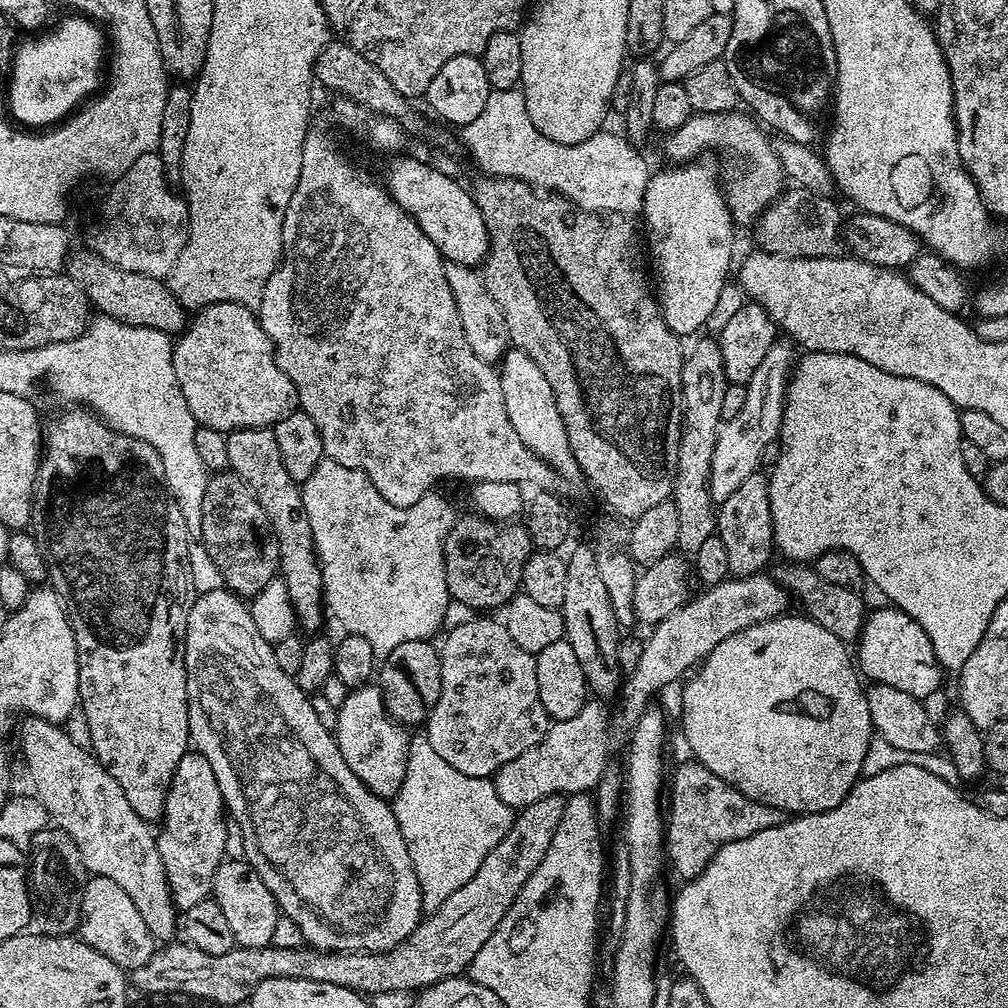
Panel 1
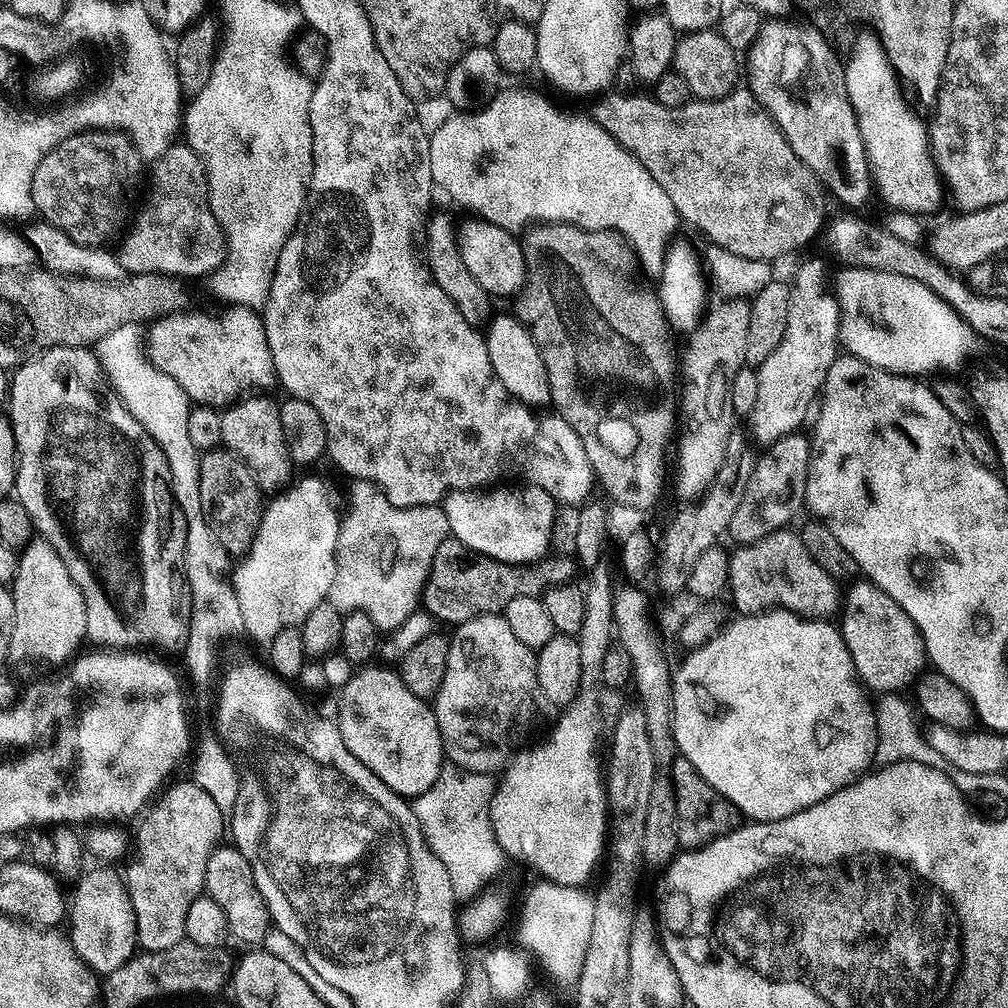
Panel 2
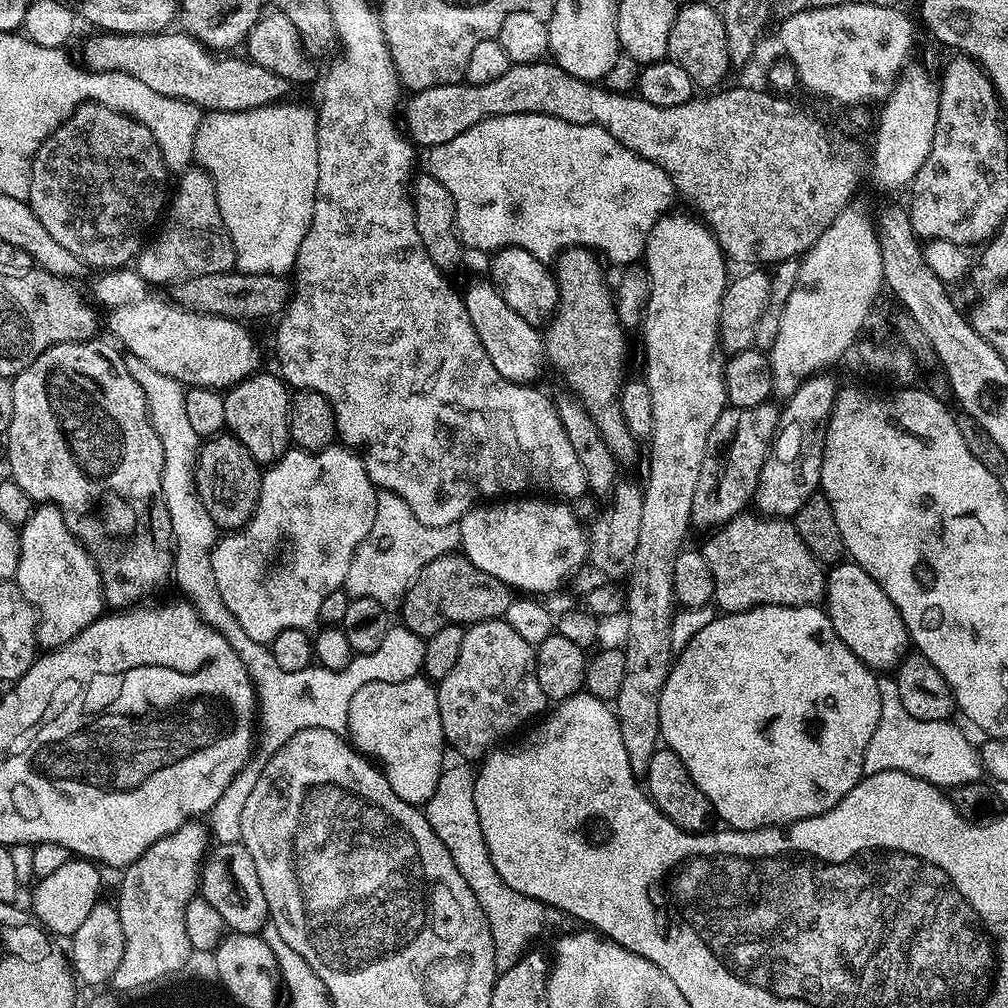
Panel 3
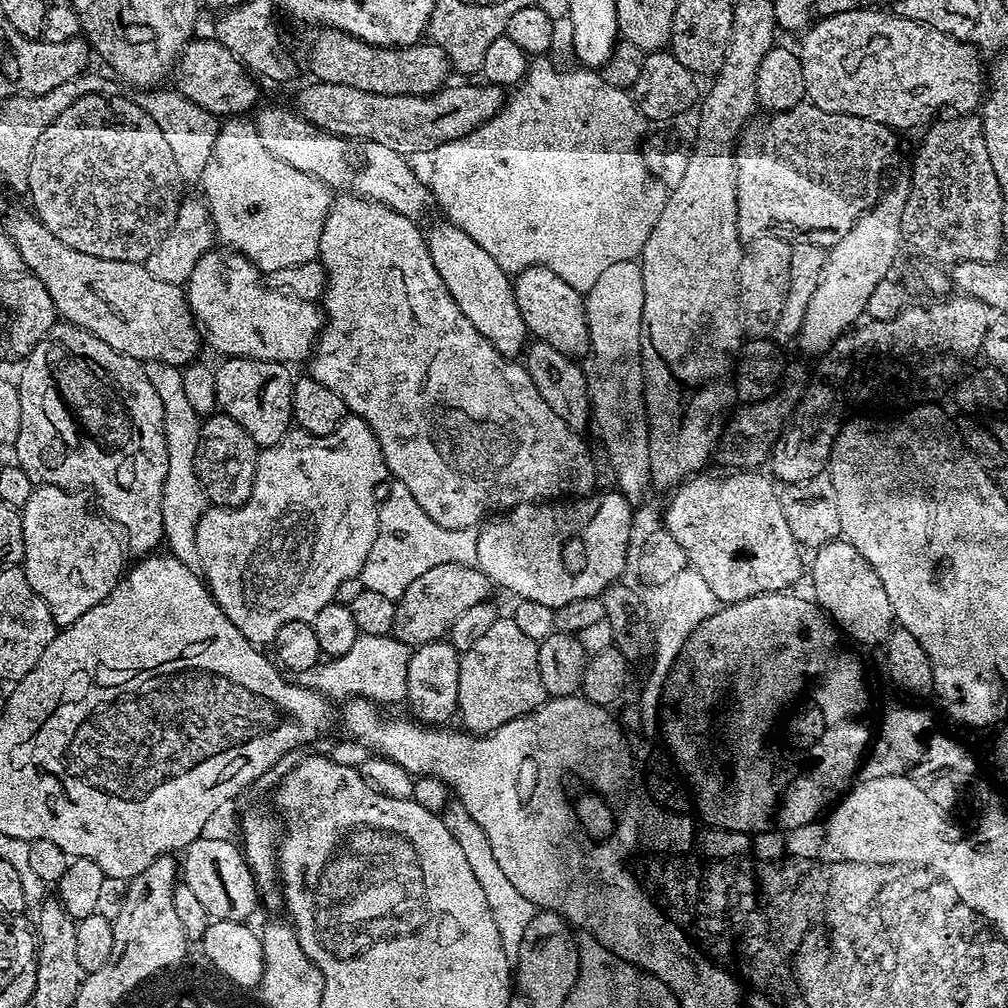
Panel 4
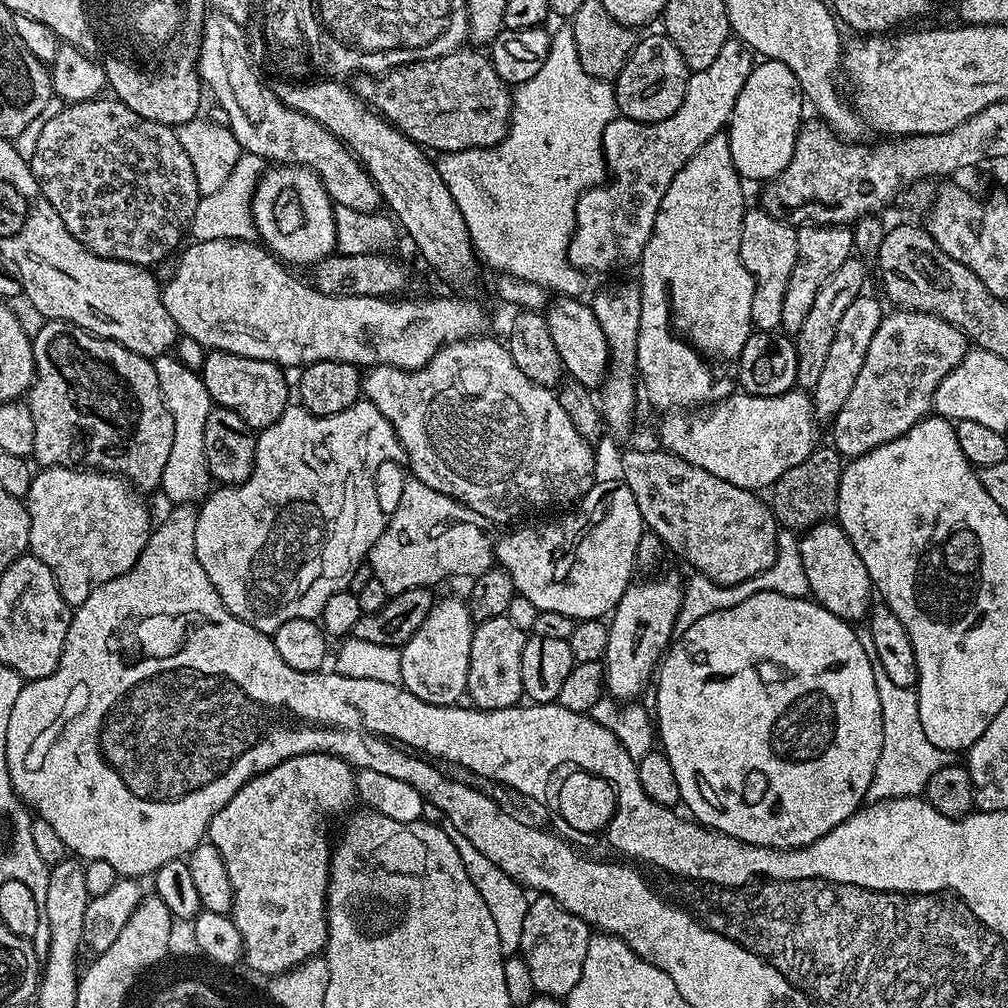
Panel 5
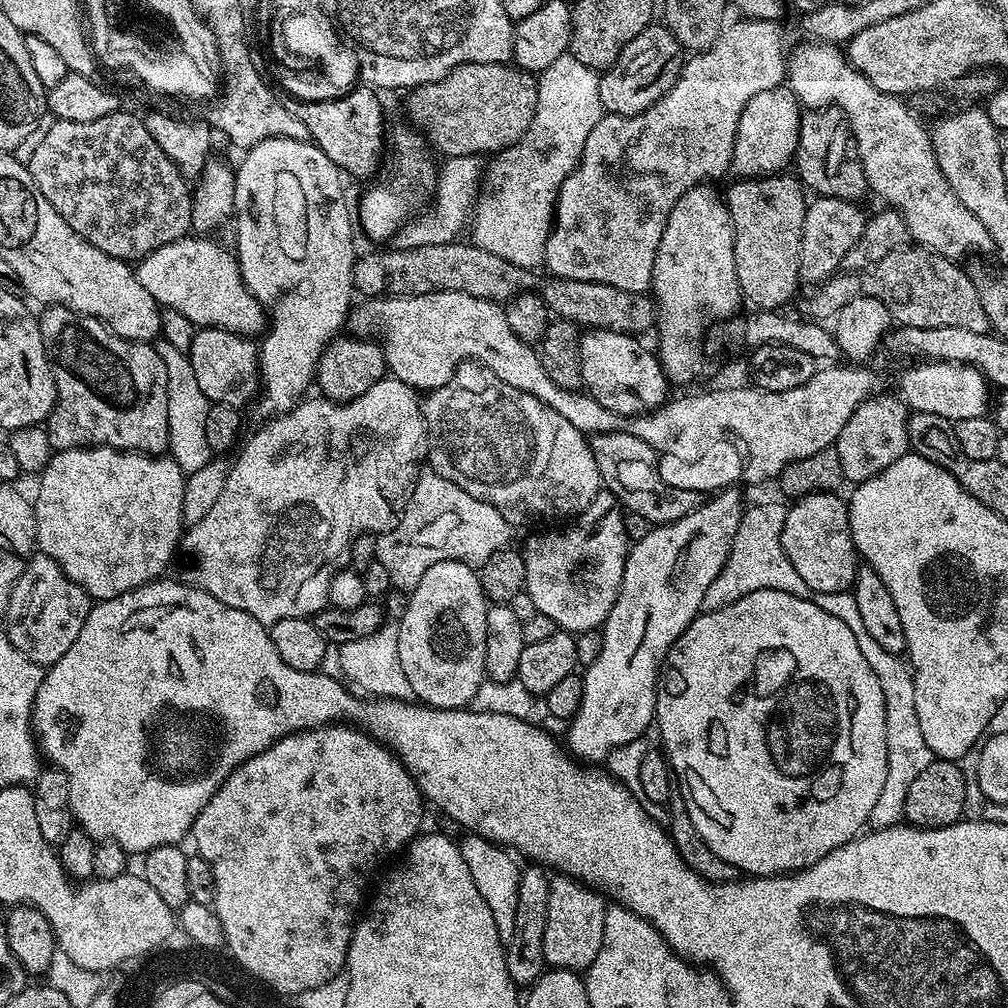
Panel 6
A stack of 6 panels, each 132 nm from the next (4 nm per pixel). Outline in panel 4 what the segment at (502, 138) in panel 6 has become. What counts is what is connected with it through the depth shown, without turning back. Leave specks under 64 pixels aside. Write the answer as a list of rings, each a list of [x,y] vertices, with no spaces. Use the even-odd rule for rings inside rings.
[[[324,28],[308,48],[308,68],[322,84],[354,86],[370,94],[395,96],[428,96],[449,83],[448,55],[431,42],[410,44],[407,48],[377,48],[365,40],[340,32],[337,28]]]

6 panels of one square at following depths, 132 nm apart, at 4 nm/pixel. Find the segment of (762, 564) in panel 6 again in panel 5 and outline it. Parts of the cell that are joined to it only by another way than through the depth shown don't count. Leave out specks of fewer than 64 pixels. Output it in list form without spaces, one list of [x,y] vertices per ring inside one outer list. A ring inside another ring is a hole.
[[[780,530],[776,533],[776,557],[774,562],[762,574],[750,578],[746,582],[737,584],[715,584],[710,578],[699,574],[692,574],[688,581],[683,581],[684,597],[680,613],[676,619],[676,632],[685,632],[698,618],[706,618],[706,614],[714,614],[714,610],[726,610],[726,606],[738,606],[738,602],[746,602],[750,594],[759,592],[777,592],[787,596],[809,595],[806,582],[806,570],[802,570],[802,554],[797,533],[791,530]],[[857,627],[856,633],[862,642],[862,650],[866,650],[866,658],[870,658],[870,666],[874,666],[874,682],[878,682],[878,702],[882,702],[882,754],[878,758],[878,766],[874,766],[874,778],[864,799],[869,804],[877,804],[883,800],[920,796],[930,778],[934,778],[934,774],[938,774],[942,766],[950,763],[949,753],[934,746],[934,742],[926,738],[926,730],[922,730],[922,722],[918,718],[918,698],[915,691],[894,686],[894,682],[886,678],[886,670],[874,650],[868,627]]]

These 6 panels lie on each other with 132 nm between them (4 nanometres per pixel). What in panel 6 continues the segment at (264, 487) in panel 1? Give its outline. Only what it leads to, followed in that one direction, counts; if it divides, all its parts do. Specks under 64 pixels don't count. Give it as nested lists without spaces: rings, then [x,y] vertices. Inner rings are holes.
[[[197,328],[188,351],[188,361],[190,366],[194,366],[198,387],[212,404],[225,404],[240,410],[243,404],[251,405],[257,399],[260,390],[260,353],[249,337],[221,328]]]

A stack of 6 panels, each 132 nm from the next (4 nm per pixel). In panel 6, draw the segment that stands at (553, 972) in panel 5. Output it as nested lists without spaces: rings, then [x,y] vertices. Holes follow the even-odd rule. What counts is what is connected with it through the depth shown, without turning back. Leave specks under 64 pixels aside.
[[[563,874],[549,879],[549,904],[542,934],[542,954],[549,969],[565,968],[567,972],[583,973],[592,965],[594,958],[598,958],[598,950],[602,950],[605,907],[605,897],[595,888]]]

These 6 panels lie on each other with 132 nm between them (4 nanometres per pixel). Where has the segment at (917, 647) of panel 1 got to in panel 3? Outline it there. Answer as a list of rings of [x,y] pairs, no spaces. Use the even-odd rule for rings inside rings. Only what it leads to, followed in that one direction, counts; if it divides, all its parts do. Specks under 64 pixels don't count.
[[[841,562],[827,569],[826,611],[838,638],[842,638],[842,642],[846,642],[846,646],[868,668],[895,669],[909,651],[908,627],[902,622],[900,612],[894,602],[886,598],[882,586],[878,586],[878,582],[874,582],[874,578],[857,564]]]

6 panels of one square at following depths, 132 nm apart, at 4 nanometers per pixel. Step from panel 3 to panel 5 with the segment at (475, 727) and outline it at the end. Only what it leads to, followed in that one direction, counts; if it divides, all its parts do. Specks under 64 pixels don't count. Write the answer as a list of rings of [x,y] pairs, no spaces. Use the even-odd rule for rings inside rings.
[[[507,614],[498,618],[481,620],[472,629],[470,642],[470,670],[468,671],[467,699],[475,707],[493,712],[503,708],[515,708],[525,699],[522,686],[522,650],[526,633]]]

